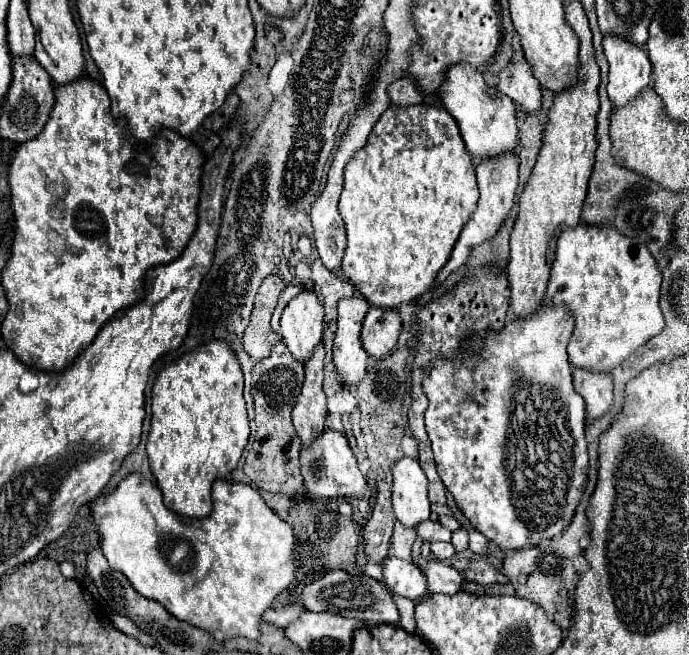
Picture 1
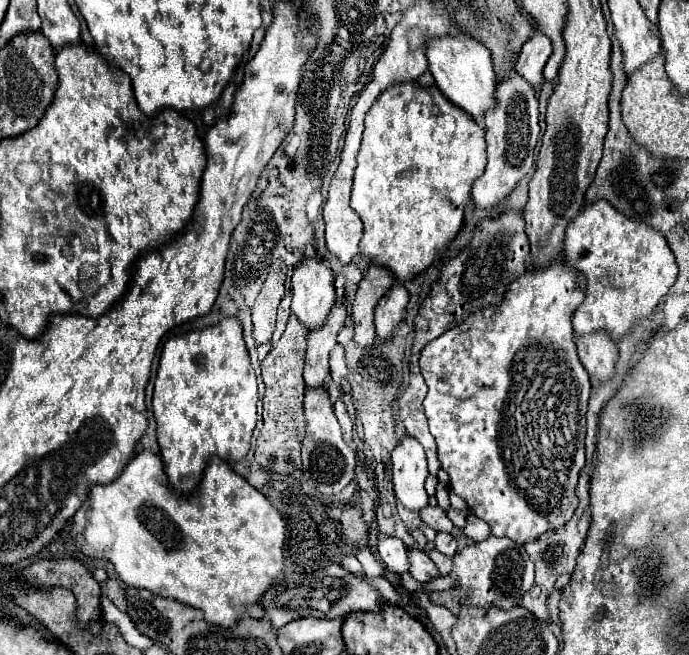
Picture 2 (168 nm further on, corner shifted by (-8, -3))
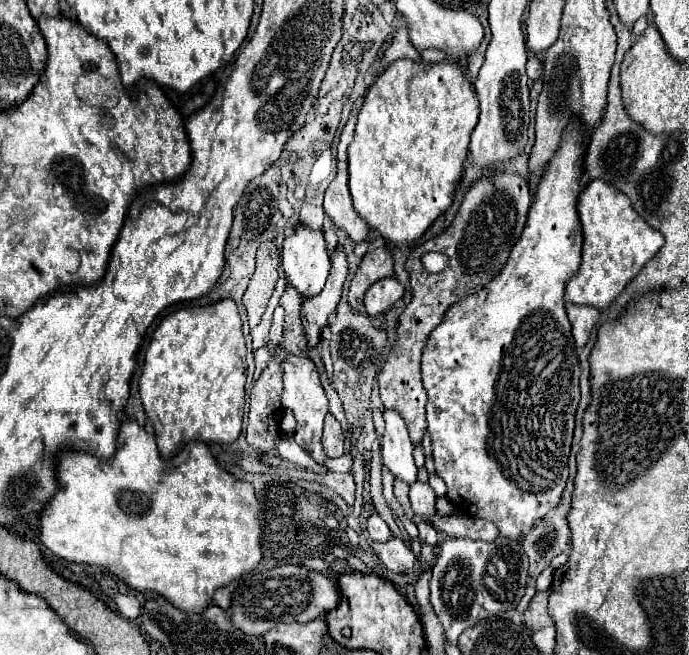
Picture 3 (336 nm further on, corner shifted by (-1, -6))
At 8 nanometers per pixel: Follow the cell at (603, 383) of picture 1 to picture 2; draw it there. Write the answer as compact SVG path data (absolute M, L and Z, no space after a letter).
M606 331L576 335L576 347L580 361L592 379L592 385L600 385L612 377L618 349Z

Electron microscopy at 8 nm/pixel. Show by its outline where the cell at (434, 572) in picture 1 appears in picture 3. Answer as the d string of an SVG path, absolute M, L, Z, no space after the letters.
M391 538L385 544L377 544L377 542L369 542L371 548L377 552L377 556L381 558L381 562L387 566L387 570L391 572L407 572L413 568L415 564L415 554L411 552L411 548L407 548L399 538Z

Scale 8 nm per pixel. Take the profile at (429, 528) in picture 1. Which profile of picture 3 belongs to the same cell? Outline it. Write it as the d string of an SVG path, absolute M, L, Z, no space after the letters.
M415 482L411 488L409 488L409 500L411 500L411 508L417 516L421 516L425 522L431 522L431 514L435 510L435 492L431 490L429 484L421 484L421 482Z

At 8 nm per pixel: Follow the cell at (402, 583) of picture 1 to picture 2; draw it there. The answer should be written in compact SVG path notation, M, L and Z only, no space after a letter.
M380 537L378 553L390 571L394 571L394 573L408 571L408 549L398 537Z

